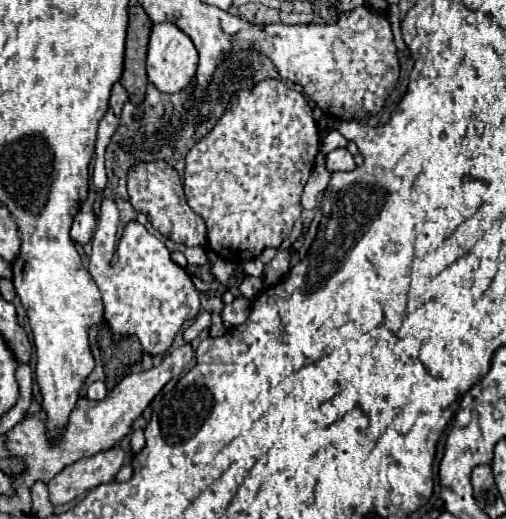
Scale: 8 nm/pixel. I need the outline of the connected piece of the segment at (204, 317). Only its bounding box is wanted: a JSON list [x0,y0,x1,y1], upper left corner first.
[183,311,211,342]

